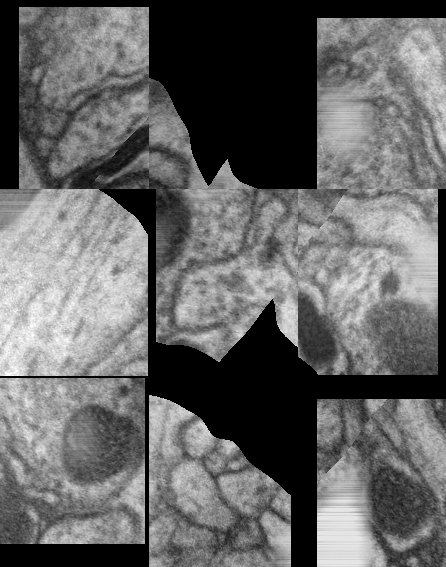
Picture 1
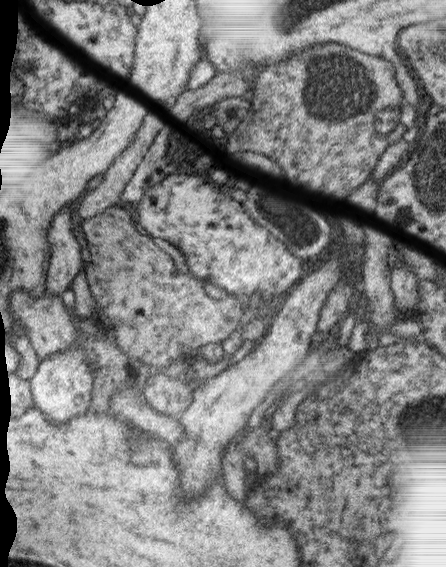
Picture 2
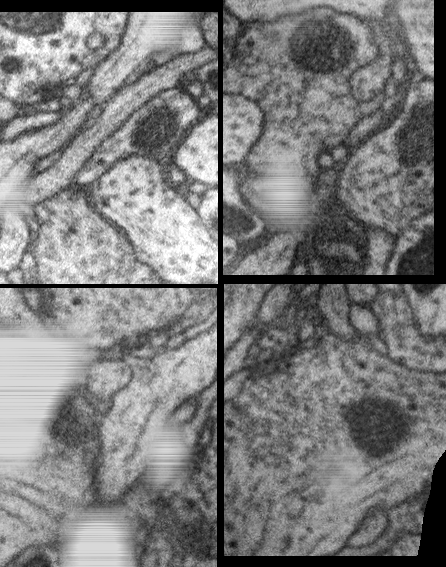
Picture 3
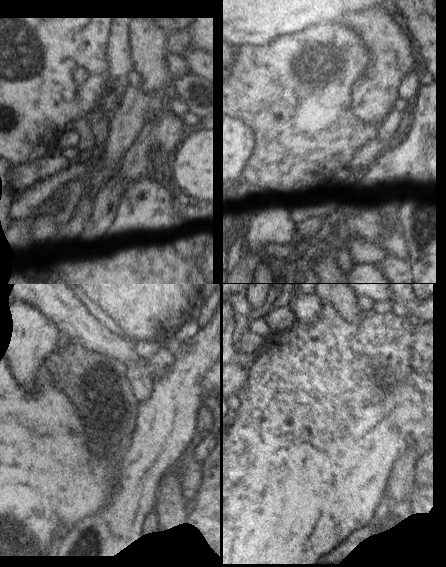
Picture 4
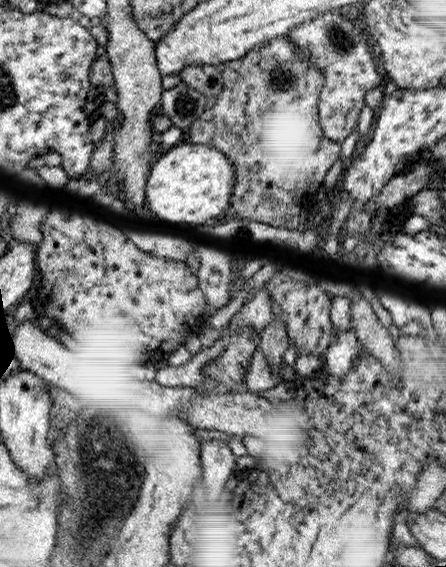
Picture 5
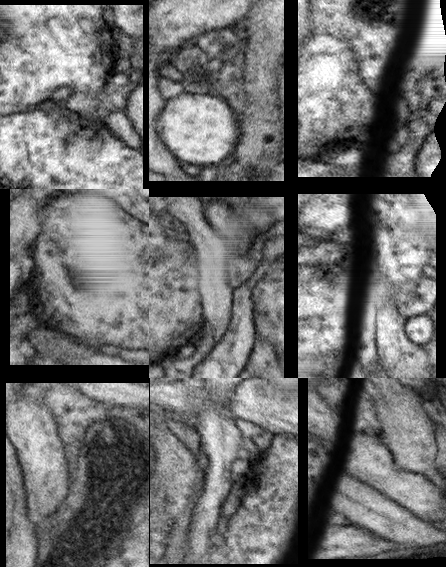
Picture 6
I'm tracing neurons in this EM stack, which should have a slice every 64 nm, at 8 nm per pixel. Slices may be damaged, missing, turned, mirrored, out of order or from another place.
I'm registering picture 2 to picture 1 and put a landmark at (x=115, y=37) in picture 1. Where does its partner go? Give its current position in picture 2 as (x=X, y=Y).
(x=141, y=285)

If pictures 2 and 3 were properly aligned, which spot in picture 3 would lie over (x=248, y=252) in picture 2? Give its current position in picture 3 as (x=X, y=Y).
(x=195, y=253)

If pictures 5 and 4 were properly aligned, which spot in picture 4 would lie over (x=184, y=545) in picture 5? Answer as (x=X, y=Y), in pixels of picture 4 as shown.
(x=165, y=486)

